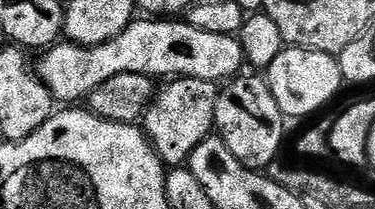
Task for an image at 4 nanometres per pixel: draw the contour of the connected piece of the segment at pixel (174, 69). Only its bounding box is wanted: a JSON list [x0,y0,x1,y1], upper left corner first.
[38,17,246,105]

